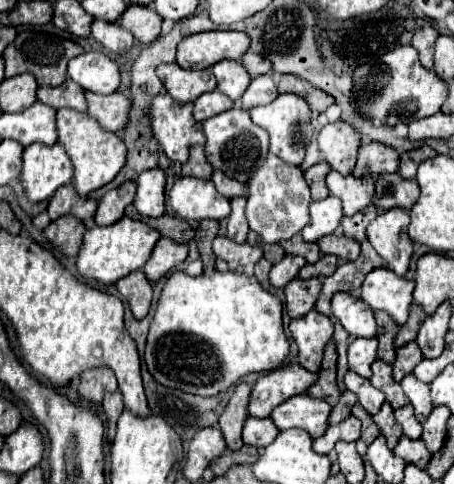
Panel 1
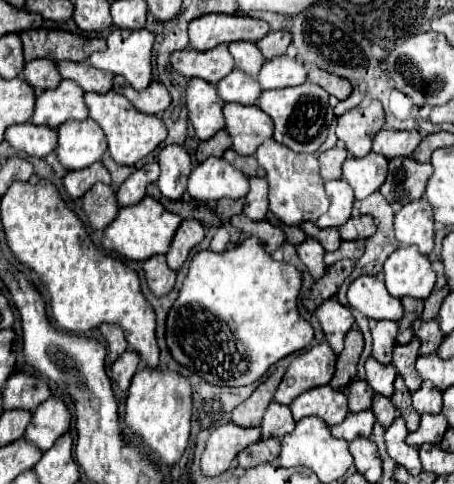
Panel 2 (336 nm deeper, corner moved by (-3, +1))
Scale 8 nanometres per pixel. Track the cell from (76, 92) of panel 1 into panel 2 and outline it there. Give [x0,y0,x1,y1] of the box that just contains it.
[58,61,112,93]

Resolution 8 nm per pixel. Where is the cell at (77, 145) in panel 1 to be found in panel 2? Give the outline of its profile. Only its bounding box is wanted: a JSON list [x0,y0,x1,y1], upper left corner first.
[84,91,168,165]

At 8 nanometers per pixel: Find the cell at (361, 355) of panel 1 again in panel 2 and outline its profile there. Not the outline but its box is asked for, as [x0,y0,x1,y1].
[372,321,398,363]

